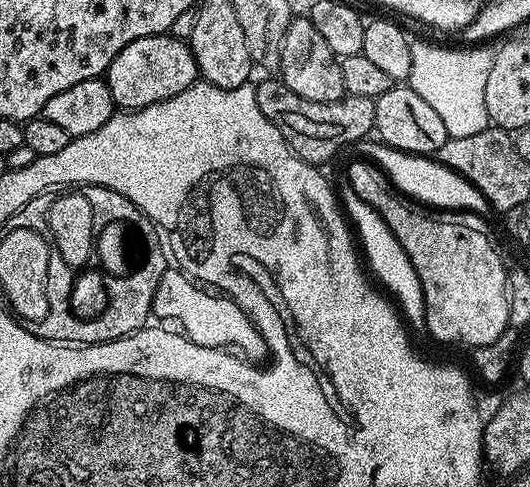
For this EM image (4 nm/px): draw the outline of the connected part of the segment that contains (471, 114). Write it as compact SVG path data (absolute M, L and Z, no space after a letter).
M411 40L412 71L408 86L440 115L448 137L477 135L491 128L488 106L484 104L484 90L488 88L488 74L492 72L495 50L488 47L449 49L430 41Z

